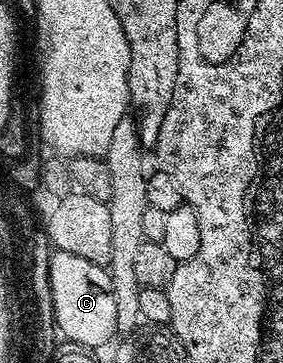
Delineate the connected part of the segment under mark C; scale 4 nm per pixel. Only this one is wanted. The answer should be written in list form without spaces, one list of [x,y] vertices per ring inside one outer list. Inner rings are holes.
[[[56,251],[48,258],[49,290],[52,292],[52,307],[55,313],[55,328],[67,340],[97,347],[111,339],[117,332],[118,307],[114,307],[112,274],[103,265],[90,263],[70,251]]]

